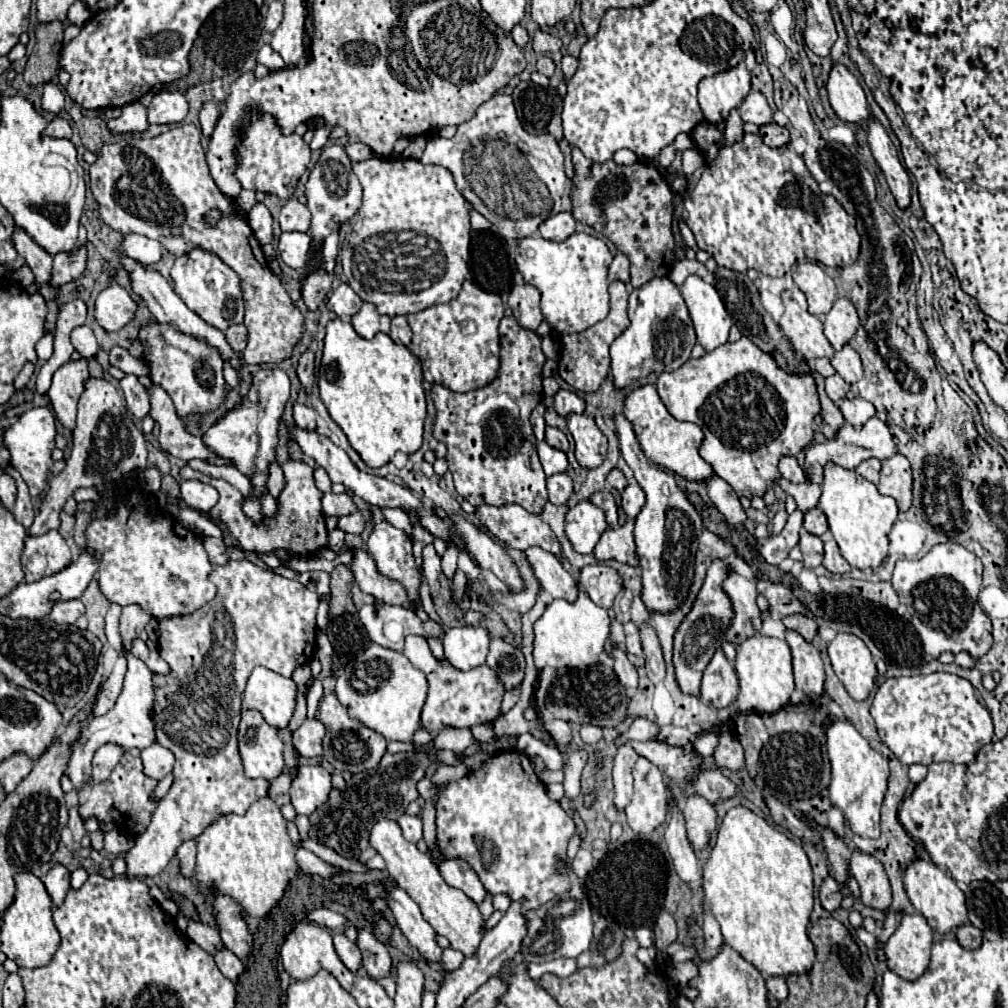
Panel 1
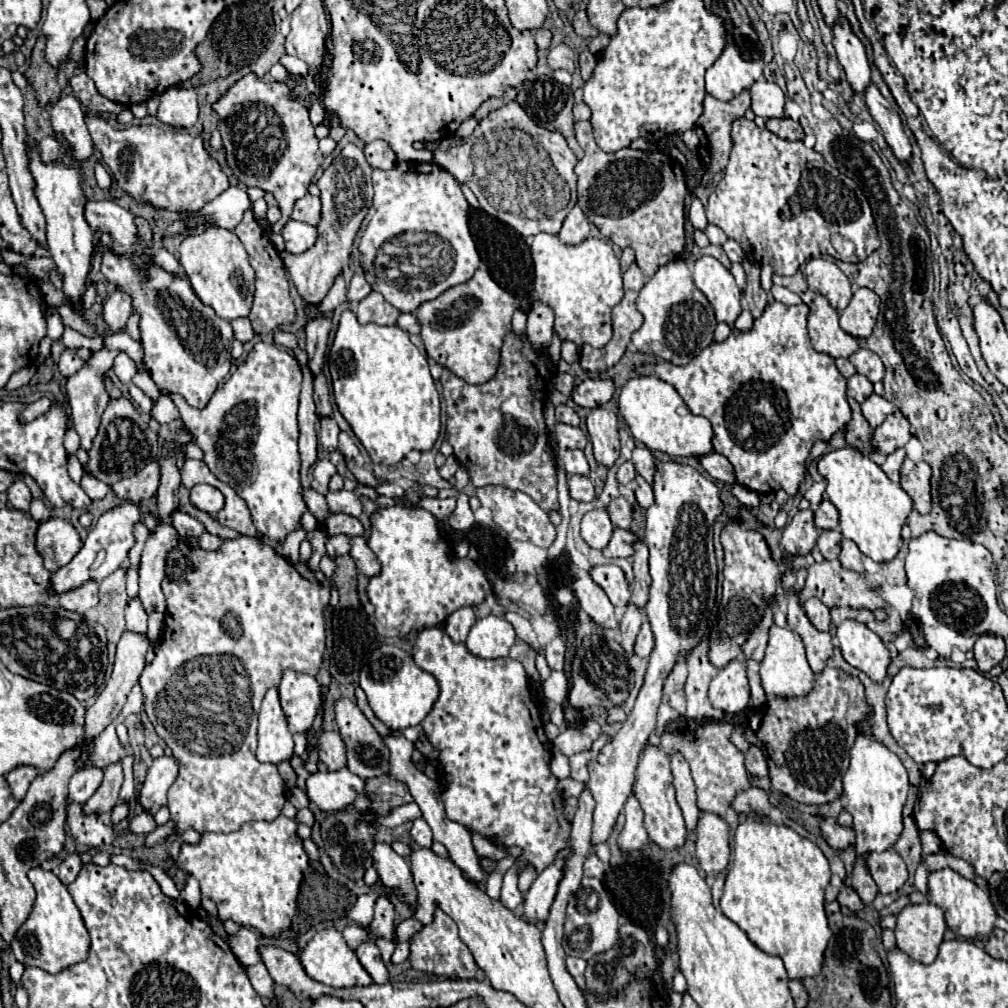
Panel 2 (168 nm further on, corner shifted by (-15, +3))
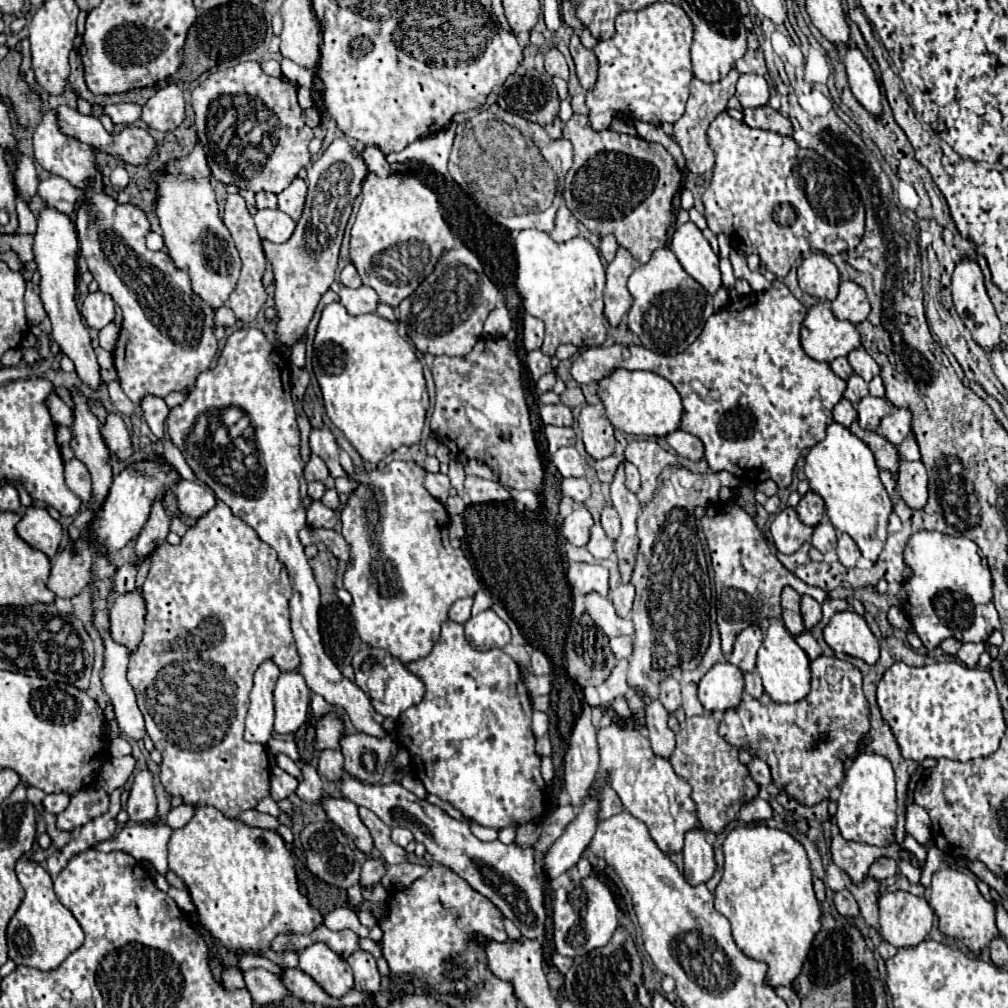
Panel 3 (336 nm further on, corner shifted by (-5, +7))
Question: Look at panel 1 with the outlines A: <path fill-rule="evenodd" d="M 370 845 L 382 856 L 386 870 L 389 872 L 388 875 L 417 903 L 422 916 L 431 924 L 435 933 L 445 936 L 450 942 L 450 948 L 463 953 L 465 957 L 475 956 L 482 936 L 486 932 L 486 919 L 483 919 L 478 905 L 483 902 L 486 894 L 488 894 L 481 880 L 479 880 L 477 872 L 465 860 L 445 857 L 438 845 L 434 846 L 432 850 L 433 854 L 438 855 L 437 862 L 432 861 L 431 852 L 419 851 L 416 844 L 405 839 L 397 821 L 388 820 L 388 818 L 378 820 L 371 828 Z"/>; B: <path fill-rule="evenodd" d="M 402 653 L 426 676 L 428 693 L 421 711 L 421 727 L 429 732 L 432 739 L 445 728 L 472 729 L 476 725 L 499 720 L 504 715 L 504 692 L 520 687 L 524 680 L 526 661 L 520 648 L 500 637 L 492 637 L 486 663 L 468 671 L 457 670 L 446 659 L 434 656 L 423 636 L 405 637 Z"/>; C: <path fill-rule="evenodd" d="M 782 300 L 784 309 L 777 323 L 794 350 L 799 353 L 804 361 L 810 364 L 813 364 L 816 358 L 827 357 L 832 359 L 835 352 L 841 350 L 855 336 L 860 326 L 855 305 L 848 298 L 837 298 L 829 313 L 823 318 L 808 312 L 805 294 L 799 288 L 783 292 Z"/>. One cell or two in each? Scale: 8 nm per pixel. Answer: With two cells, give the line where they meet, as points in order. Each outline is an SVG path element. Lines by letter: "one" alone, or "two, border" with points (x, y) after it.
A: two, border (436, 862), (435, 865), (441, 877), (453, 887), (462, 890), (478, 904)
B: two, border (485, 663), (496, 673), (501, 685), (506, 690)
C: two, border (823, 318), (823, 333), (836, 350)

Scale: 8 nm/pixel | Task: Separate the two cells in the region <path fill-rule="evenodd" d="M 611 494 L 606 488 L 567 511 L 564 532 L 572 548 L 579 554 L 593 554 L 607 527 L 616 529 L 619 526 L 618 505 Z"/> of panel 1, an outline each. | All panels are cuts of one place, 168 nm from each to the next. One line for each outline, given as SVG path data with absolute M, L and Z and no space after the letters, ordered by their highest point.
M606 488L603 492L597 492L590 496L590 502L598 506L603 510L608 527L616 529L618 525L618 505L615 503L614 496L609 491L609 488Z
M590 499L570 508L565 516L565 535L579 554L593 554L607 527L603 510L592 504Z

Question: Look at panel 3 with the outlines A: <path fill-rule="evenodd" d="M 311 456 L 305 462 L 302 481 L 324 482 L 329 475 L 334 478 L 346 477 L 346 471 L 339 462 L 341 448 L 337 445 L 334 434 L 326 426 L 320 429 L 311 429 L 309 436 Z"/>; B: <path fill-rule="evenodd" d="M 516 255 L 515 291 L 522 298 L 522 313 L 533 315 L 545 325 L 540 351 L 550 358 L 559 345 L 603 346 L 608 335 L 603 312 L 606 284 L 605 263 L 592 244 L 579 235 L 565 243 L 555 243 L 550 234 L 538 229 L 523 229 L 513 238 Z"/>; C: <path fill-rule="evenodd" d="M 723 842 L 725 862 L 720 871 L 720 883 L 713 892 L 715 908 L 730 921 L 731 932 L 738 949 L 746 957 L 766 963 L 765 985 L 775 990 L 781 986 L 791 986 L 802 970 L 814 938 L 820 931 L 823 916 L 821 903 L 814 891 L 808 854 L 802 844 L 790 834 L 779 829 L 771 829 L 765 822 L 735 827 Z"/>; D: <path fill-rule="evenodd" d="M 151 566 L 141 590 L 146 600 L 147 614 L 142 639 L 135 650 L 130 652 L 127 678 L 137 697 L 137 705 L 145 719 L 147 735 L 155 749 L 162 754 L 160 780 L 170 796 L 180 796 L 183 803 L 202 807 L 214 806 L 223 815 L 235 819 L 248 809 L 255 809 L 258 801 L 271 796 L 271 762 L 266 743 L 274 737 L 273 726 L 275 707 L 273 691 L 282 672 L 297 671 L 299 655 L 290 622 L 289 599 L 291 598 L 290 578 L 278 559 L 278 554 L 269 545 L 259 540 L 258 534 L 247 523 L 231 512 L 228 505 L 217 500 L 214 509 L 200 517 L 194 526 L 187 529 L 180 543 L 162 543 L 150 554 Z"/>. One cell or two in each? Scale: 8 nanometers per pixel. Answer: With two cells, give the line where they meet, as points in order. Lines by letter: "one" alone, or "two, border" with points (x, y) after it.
A: two, border (311, 454), (315, 454), (325, 464), (330, 474)
B: one
C: one
D: two, border (283, 671), (268, 657), (254, 670), (252, 676), (243, 737), (265, 746)

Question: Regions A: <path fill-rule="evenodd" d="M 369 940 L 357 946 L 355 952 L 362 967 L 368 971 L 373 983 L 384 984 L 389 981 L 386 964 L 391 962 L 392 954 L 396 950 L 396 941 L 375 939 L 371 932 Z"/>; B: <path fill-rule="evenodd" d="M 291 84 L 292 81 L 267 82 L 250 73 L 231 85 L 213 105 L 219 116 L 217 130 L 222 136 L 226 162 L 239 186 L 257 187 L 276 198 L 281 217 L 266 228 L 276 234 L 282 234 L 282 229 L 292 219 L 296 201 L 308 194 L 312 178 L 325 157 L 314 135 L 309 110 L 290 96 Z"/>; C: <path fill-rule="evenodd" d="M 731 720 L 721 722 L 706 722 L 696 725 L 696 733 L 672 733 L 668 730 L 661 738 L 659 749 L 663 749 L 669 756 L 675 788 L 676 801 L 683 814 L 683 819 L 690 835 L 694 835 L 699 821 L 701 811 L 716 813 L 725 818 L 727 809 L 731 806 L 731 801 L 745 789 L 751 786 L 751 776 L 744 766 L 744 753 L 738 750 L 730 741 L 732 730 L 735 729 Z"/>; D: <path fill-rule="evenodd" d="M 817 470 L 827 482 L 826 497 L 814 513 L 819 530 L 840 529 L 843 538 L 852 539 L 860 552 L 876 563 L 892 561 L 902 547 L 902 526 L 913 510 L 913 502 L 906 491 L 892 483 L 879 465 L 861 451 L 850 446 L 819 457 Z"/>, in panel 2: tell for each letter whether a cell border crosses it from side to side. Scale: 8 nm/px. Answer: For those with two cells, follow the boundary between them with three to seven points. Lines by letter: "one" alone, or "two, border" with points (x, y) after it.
A: two, border (369, 940), (377, 946), (382, 961), (385, 964)
B: one
C: two, border (669, 756), (678, 752), (688, 765), (690, 776), (695, 786), (696, 803), (701, 810)
D: two, border (826, 496), (837, 510), (839, 528)

